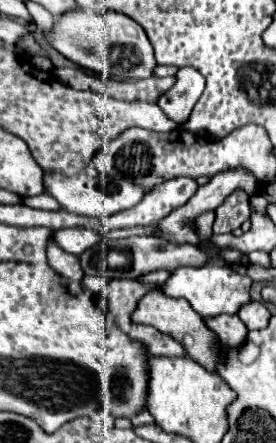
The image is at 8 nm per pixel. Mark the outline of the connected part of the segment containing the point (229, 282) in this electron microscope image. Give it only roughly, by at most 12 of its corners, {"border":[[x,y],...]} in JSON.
{"border":[[210,261],[164,283],[200,317],[234,315],[252,279]]}

